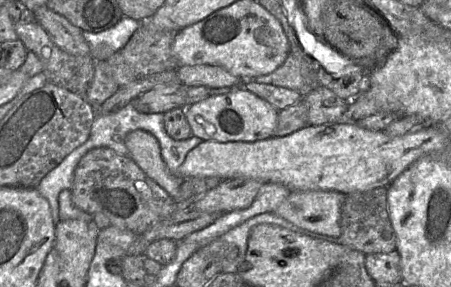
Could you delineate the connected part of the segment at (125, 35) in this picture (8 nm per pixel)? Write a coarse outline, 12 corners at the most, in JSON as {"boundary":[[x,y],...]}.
{"boundary":[[123,16],[112,28],[82,34],[94,60],[106,61],[140,24]]}

